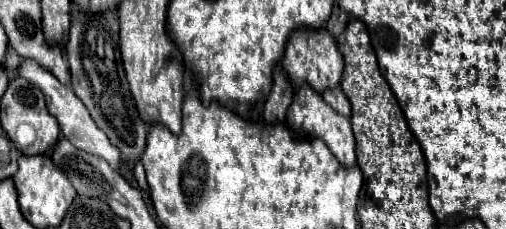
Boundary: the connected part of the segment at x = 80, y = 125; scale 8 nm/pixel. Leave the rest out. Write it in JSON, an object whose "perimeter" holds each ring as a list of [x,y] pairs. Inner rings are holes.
{"perimeter":[[[29,58],[23,60],[23,64],[21,64],[21,68],[19,68],[19,76],[27,78],[31,84],[37,84],[37,86],[41,88],[41,92],[45,94],[45,100],[47,100],[47,110],[49,110],[49,114],[57,118],[63,136],[65,136],[67,140],[71,140],[71,144],[73,144],[75,148],[81,148],[81,150],[87,152],[87,154],[105,158],[105,160],[111,164],[113,170],[117,170],[117,168],[123,164],[121,152],[109,142],[107,134],[97,128],[97,124],[93,122],[89,110],[83,106],[83,102],[77,98],[77,94],[75,94],[69,86],[59,84],[59,80],[57,80],[49,70],[41,68],[35,60],[29,60]]]}

